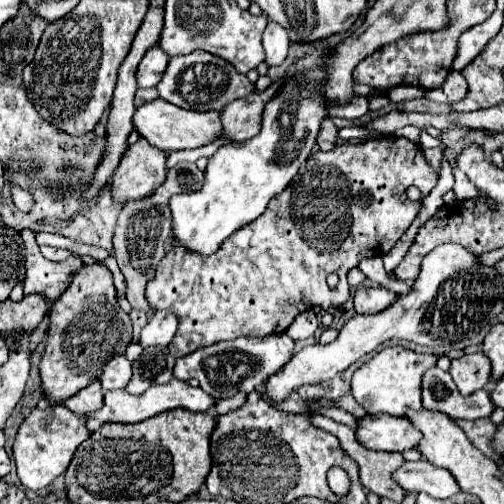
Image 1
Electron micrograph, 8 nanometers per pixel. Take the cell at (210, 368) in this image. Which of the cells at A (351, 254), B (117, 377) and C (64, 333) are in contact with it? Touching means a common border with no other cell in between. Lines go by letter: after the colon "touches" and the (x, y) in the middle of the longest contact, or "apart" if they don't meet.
A: touches (230, 340)
B: apart
C: apart

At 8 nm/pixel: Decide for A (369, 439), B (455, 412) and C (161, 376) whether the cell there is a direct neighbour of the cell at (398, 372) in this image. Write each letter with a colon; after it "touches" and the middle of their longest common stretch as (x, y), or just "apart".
A: touches (387, 414)
B: touches (421, 384)
C: apart

